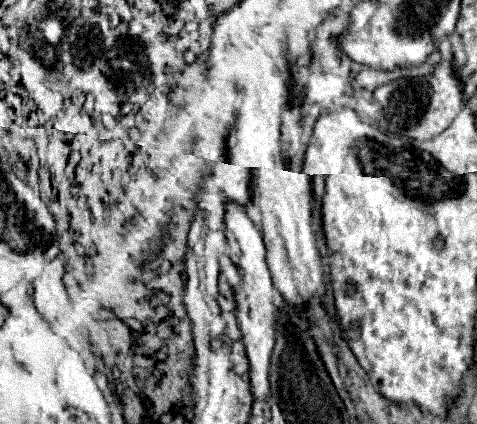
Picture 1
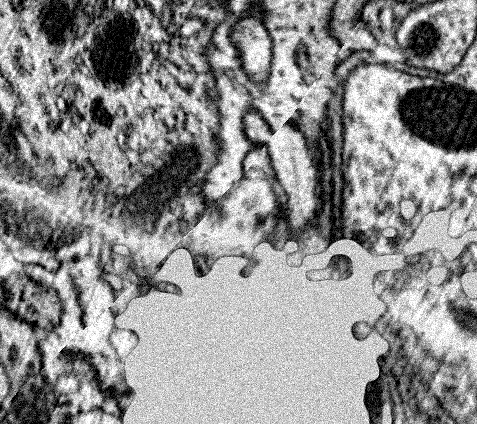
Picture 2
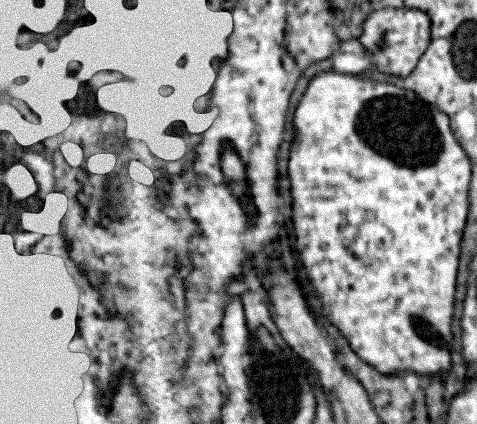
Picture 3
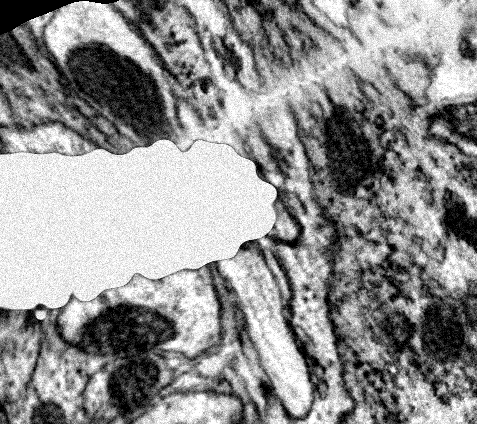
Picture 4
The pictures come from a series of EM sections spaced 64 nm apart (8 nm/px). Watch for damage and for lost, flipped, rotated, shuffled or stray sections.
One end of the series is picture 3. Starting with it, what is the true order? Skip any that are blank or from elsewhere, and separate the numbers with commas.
3, 2, 1, 4

